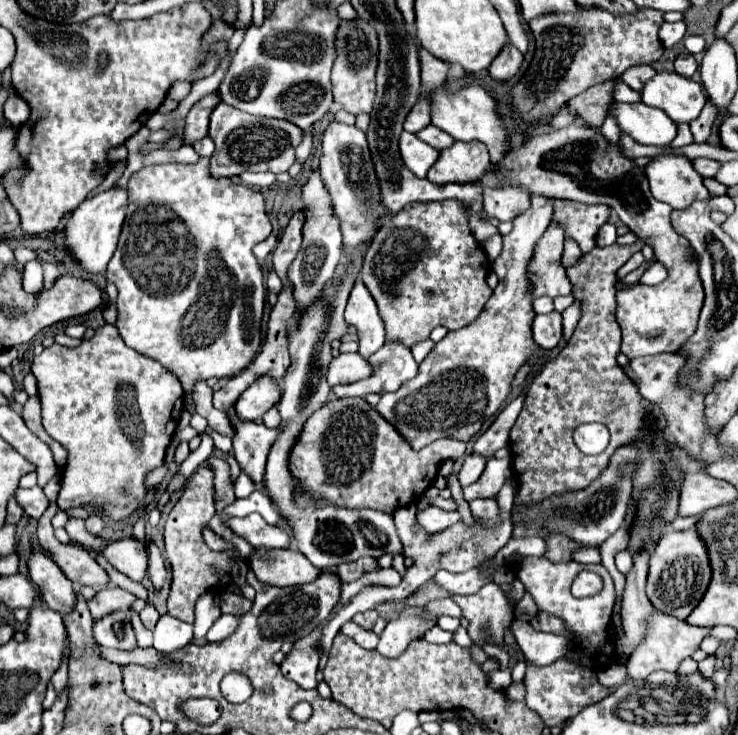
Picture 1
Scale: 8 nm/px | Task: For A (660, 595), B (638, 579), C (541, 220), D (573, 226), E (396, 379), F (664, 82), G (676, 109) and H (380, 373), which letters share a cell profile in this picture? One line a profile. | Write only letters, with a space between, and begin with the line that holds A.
A
B
C
D
E H
F G

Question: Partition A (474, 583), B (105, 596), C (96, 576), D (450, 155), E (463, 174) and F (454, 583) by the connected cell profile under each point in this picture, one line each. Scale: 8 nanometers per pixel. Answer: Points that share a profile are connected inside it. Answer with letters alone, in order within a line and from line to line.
A F
B
C
D E

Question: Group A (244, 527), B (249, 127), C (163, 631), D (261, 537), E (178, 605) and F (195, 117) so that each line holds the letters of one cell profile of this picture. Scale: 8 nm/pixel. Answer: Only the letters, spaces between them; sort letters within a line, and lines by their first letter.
A D
B
C
E
F

